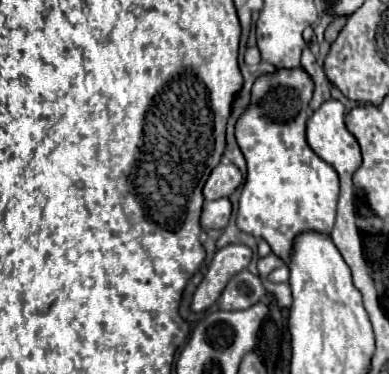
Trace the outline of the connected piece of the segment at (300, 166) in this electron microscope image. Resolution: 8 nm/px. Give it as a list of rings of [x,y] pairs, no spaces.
[[[277,70],[275,74],[265,74],[257,78],[251,90],[251,106],[237,122],[237,144],[247,160],[247,178],[239,196],[239,212],[237,226],[239,230],[253,234],[255,238],[267,240],[271,252],[283,262],[291,260],[295,238],[303,232],[321,232],[329,234],[335,224],[335,206],[339,194],[339,178],[337,172],[323,162],[305,140],[305,122],[311,116],[309,110],[311,100],[311,78],[303,74],[303,70]]]

